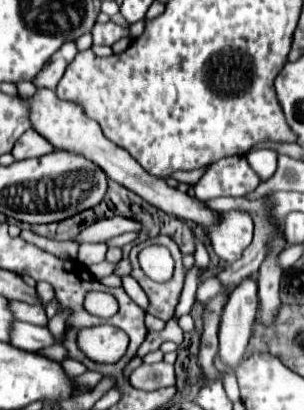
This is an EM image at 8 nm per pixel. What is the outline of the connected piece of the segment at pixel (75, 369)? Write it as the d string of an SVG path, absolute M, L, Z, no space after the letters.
M67 359L65 360L65 373L69 378L75 378L87 371L86 367L73 359Z

